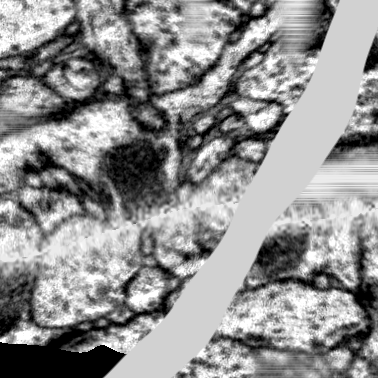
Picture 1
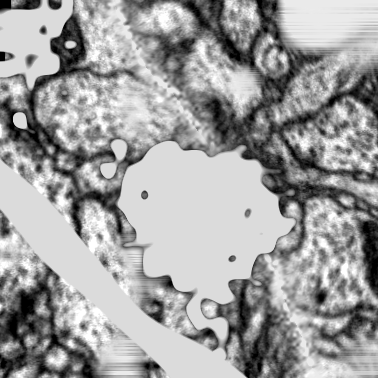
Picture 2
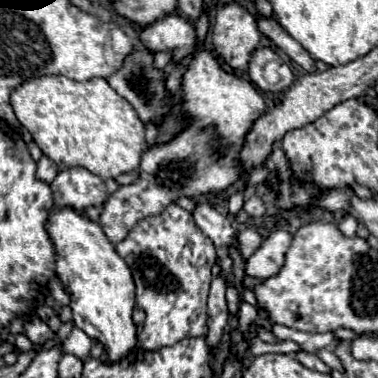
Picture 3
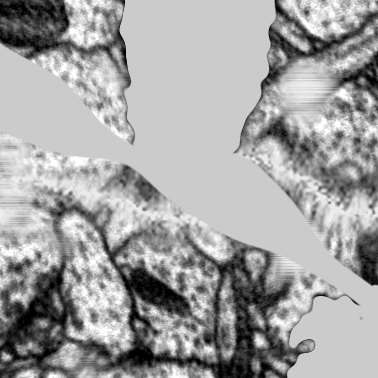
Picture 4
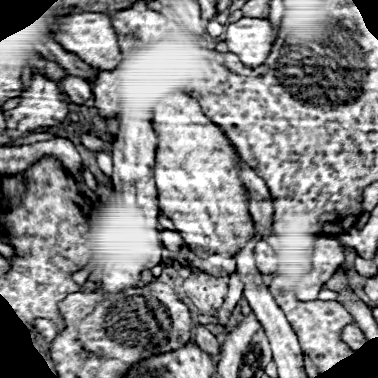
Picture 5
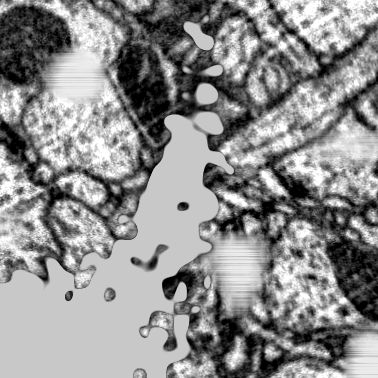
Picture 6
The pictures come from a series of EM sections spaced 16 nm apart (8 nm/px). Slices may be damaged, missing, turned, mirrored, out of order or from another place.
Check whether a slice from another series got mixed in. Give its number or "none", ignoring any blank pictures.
5

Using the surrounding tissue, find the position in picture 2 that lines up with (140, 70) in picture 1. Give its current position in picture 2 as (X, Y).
(294, 115)

